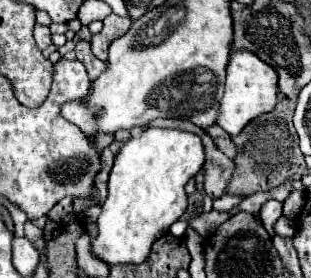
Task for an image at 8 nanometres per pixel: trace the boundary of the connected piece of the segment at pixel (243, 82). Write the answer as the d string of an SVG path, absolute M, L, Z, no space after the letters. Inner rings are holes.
M232 52L230 62L226 66L226 90L220 102L220 114L216 124L224 128L230 136L236 136L250 120L258 118L264 112L272 112L278 98L278 84L274 68L268 68L258 56L252 52Z

